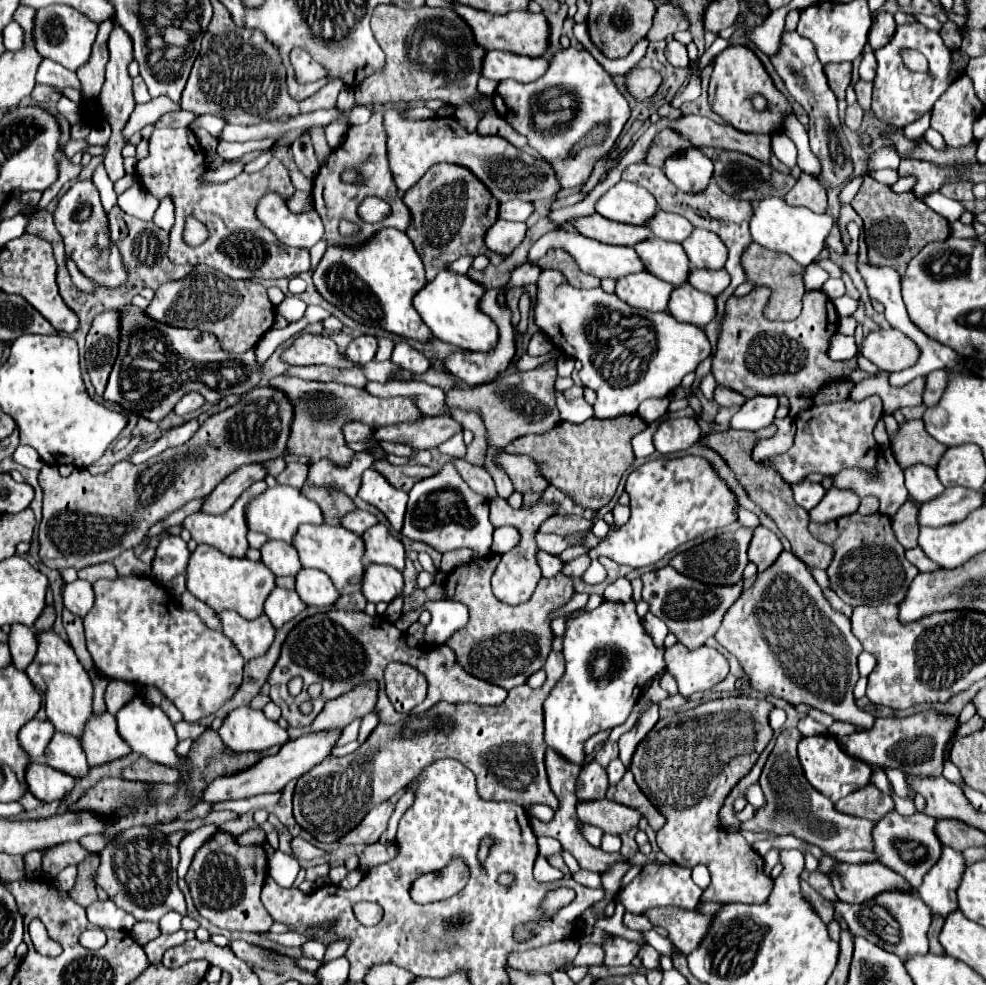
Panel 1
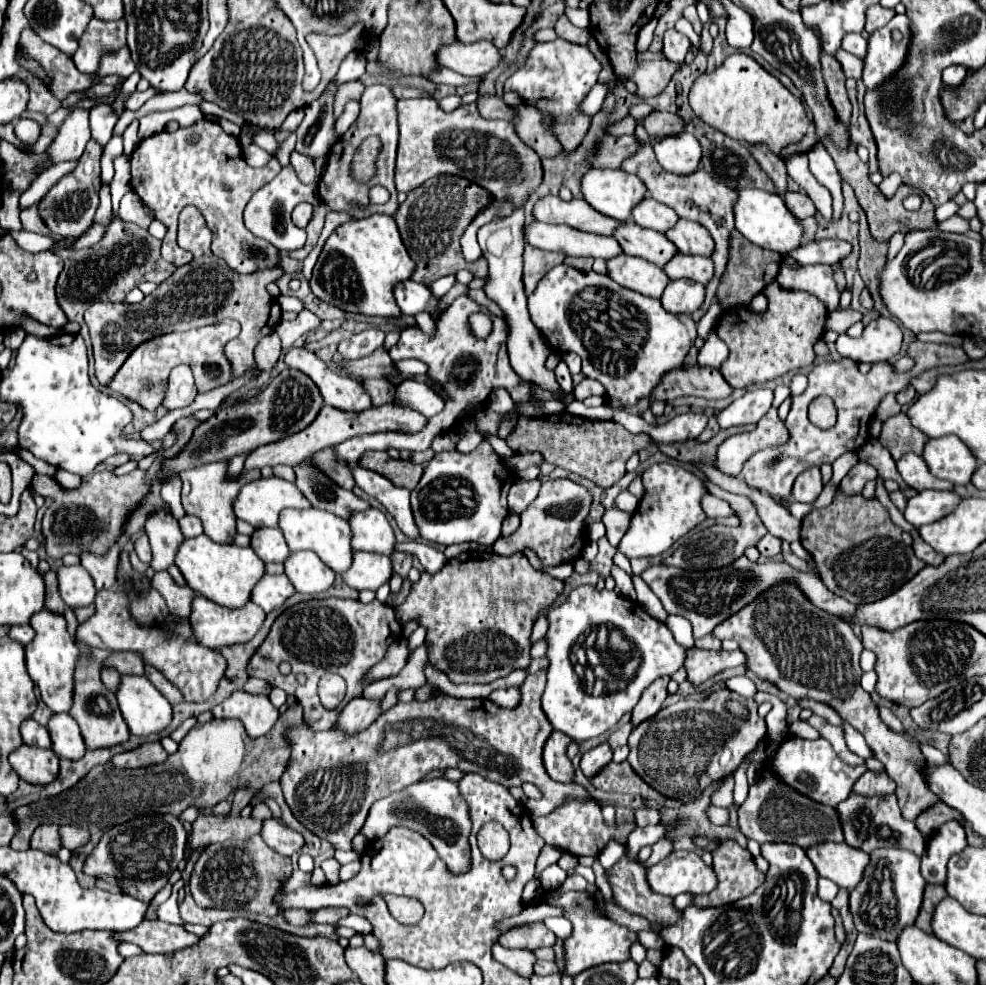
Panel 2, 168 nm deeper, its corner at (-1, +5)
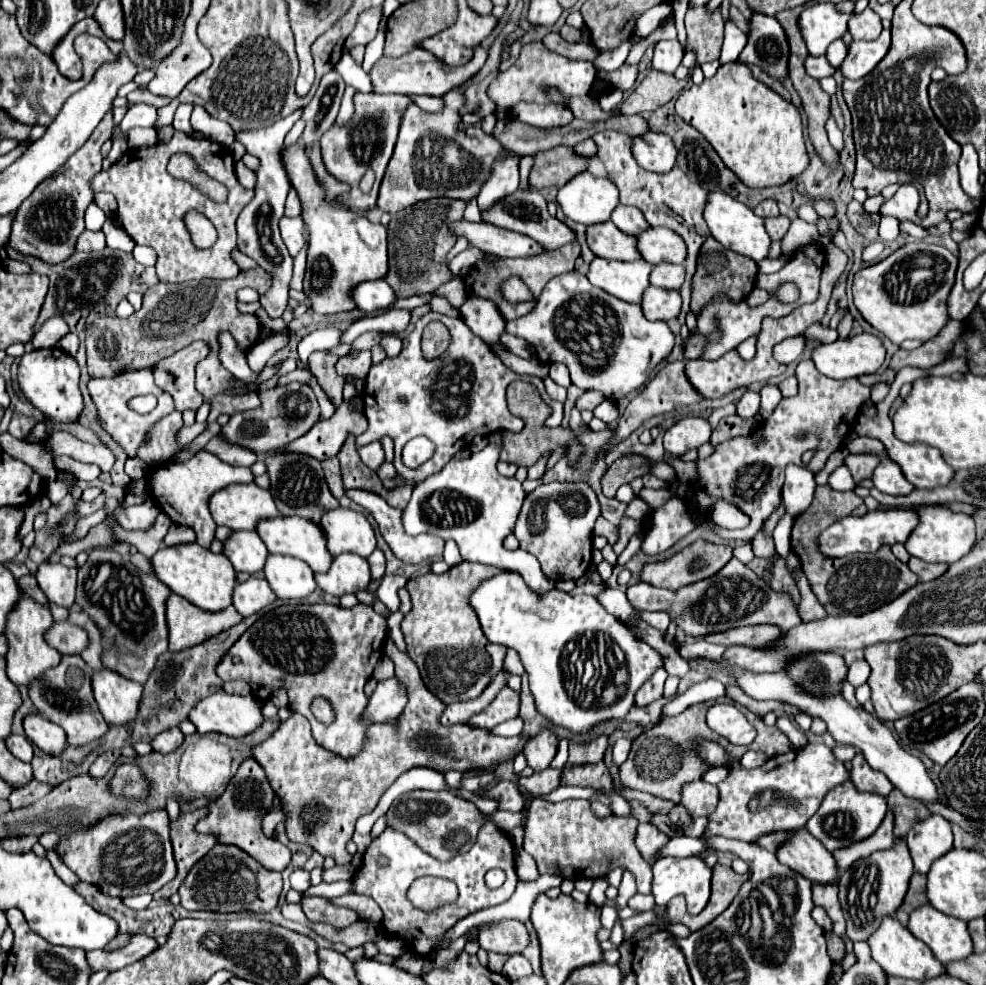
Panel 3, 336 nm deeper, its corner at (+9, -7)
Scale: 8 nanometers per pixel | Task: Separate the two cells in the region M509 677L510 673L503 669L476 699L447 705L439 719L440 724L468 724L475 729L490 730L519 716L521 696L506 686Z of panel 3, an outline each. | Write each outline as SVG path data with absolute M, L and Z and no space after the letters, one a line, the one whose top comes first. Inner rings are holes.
M503 669L503 672L498 673L497 677L494 677L491 683L484 689L480 696L476 697L476 699L447 705L446 708L444 708L441 719L439 719L440 724L443 724L443 726L467 724L471 715L483 711L485 706L489 705L490 702L495 699L498 691L507 685L506 682L509 677L510 673L507 669Z
M508 686L502 687L495 699L483 711L470 716L467 724L475 729L487 729L519 716L520 695Z

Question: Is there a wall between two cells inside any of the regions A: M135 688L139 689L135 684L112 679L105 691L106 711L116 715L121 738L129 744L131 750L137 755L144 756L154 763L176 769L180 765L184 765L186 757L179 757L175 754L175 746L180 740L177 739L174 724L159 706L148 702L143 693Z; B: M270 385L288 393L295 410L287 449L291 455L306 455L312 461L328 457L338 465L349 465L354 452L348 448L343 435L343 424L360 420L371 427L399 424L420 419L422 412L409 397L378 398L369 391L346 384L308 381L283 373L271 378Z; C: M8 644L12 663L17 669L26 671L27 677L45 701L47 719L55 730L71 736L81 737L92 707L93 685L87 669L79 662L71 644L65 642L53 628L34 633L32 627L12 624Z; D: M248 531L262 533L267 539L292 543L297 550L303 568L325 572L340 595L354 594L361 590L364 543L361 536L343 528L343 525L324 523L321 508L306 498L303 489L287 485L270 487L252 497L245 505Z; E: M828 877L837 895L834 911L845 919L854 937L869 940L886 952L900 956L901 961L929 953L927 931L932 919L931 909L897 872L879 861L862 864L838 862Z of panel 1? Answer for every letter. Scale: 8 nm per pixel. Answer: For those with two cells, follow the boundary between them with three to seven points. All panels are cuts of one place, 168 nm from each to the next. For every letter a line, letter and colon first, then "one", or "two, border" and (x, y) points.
A: two, border (139, 693), (129, 699), (116, 712), (116, 715)
B: one
C: two, border (36, 633), (37, 649), (26, 670)
D: two, border (323, 523), (302, 523), (293, 533), (292, 542)
E: two, border (911, 890), (907, 888), (886, 888), (861, 903), (851, 903), (837, 899)

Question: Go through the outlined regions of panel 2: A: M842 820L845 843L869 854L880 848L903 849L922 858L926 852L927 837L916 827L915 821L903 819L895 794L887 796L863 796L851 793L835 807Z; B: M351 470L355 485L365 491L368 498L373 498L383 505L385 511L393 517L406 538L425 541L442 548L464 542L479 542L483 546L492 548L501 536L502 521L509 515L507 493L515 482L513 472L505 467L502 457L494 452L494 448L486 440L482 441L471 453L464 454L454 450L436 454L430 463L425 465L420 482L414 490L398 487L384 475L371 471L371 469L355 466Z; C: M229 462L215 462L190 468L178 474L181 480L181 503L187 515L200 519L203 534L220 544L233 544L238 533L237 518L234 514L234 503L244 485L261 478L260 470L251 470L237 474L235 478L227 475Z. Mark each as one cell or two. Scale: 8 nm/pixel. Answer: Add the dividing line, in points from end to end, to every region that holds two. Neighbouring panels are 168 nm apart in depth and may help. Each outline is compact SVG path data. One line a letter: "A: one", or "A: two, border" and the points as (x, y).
A: one
B: two, border (411, 490), (410, 509), (421, 540)
C: one

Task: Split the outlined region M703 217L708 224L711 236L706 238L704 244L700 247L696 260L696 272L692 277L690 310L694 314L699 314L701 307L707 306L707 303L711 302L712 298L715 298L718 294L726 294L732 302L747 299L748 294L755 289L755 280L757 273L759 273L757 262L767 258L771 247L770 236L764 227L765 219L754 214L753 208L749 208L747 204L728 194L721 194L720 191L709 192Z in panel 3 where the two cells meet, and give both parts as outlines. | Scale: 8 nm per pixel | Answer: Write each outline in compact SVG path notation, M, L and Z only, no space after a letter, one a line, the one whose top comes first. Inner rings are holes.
M712 191L708 194L703 217L708 224L711 237L719 241L729 251L749 257L756 262L767 258L771 247L771 239L764 227L765 219L761 219L760 216L754 214L753 208L749 208L747 204L728 194L721 194L720 191Z
M711 236L704 240L696 260L696 272L692 277L690 310L699 314L701 307L707 306L718 294L726 294L732 302L747 299L748 294L755 289L758 272L757 262L744 255L736 254L722 246Z

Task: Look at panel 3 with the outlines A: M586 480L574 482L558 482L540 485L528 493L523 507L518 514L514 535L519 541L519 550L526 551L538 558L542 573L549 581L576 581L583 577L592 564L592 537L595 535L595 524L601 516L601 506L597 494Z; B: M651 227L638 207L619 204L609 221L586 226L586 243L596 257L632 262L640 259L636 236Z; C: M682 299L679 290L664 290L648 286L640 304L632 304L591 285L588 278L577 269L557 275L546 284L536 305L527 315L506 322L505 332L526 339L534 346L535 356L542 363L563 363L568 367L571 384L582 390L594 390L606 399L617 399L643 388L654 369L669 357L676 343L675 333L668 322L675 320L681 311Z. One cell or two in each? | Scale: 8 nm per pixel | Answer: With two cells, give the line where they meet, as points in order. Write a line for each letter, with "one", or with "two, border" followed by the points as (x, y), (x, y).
A: one
B: two, border (609, 221), (627, 234), (635, 237)
C: two, border (639, 304), (641, 312), (649, 320), (658, 319), (667, 322)

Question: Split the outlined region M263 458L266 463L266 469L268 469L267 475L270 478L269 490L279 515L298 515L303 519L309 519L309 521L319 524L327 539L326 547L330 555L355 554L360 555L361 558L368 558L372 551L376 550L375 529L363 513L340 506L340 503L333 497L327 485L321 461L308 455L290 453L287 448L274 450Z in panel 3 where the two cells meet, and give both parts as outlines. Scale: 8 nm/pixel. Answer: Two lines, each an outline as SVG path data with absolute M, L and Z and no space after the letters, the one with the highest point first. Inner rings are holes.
M279 448L263 457L267 475L270 478L270 493L274 499L279 515L298 515L316 524L320 523L322 514L340 506L333 497L325 478L321 461L304 454L293 454L287 448Z
M345 507L322 514L320 528L327 539L330 555L360 555L368 558L376 550L375 529L363 513Z

